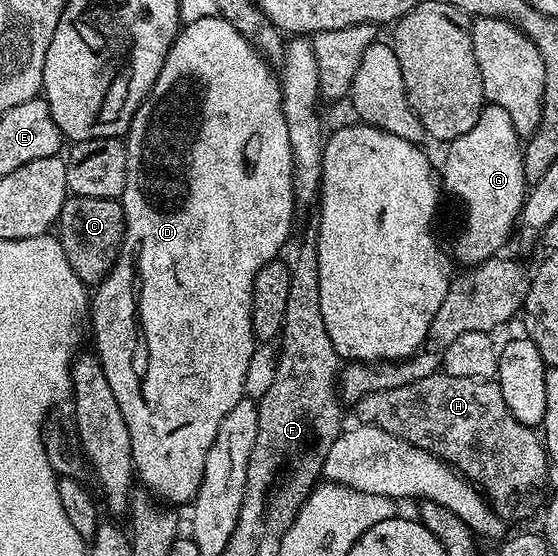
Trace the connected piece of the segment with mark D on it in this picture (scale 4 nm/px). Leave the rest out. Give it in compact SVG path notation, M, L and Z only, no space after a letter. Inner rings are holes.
M217 16L184 26L168 49L162 72L158 72L154 88L150 88L146 100L138 108L126 135L126 188L122 199L124 239L114 268L91 295L90 326L92 322L92 334L96 337L94 350L102 364L102 372L106 372L106 381L114 392L114 400L118 400L118 408L122 408L122 416L126 416L126 428L130 428L136 478L144 481L145 491L151 492L164 504L188 504L195 499L206 468L210 444L214 444L214 436L218 436L218 428L230 413L230 408L246 397L244 385L248 382L252 353L258 349L257 340L252 335L254 276L258 276L262 264L273 261L279 255L276 253L287 244L292 234L292 221L298 213L290 132L282 112L280 79L271 69L269 60L225 18Z

